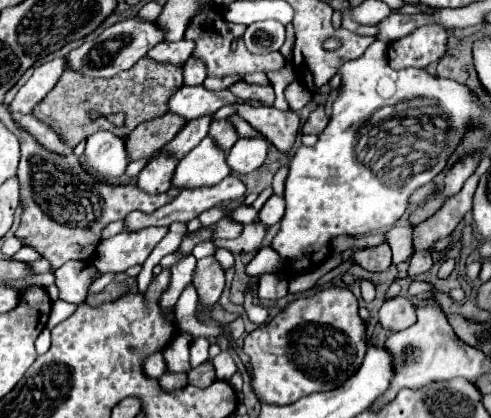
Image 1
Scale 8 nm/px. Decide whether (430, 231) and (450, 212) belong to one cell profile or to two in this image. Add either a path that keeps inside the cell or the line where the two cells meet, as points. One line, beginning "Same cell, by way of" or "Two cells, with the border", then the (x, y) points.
Same cell, by way of (439, 221)

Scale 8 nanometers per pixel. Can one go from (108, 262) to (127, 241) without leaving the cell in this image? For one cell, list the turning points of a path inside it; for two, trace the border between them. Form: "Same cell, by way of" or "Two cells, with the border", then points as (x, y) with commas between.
Same cell, by way of (116, 248)

